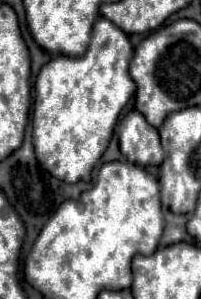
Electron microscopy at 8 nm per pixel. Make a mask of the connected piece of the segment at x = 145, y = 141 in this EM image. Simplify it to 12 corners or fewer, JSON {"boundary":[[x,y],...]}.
{"boundary":[[131,110],[117,124],[121,154],[159,166],[159,132]]}

